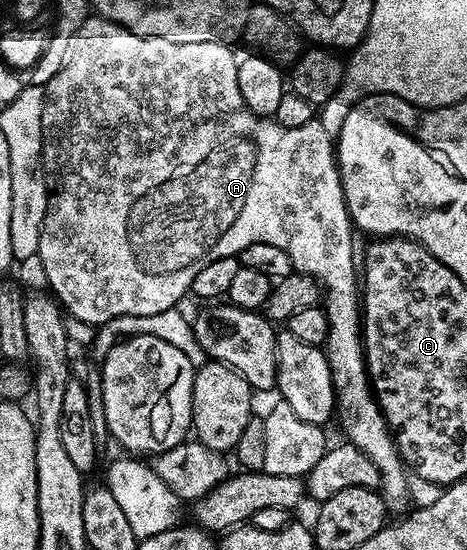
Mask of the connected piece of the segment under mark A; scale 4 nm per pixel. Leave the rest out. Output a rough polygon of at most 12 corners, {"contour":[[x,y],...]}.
{"contour":[[100,17],[44,86],[39,233],[72,318],[177,307],[255,242],[371,386],[334,136],[251,113],[230,44]]}

